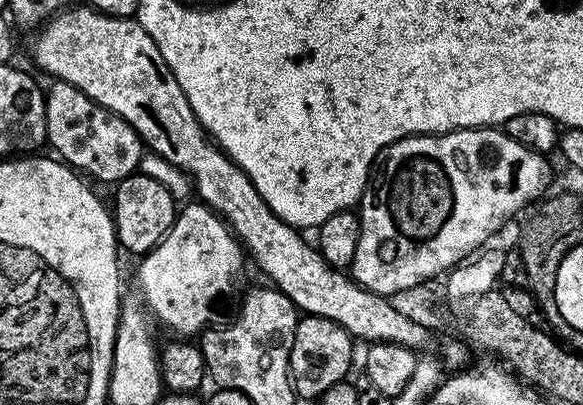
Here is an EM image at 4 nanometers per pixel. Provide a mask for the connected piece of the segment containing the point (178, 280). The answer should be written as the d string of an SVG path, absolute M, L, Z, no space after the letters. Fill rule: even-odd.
M195 200L187 205L191 204L192 206L187 206L184 208L184 210L182 207L182 209L176 213L175 222L172 224L170 232L168 232L168 234L166 234L166 236L159 241L159 245L154 246L152 250L148 250L146 254L142 255L140 262L143 263L141 263L139 266L139 290L141 293L143 293L144 304L147 305L153 313L155 313L156 320L159 322L164 322L164 324L167 325L173 333L175 333L173 334L175 336L191 336L187 334L195 334L195 336L202 335L204 330L214 327L216 323L218 323L215 322L218 320L218 318L223 318L226 316L227 305L229 305L235 298L235 290L233 287L231 287L231 277L233 277L234 274L242 268L243 258L245 262L245 251L242 245L240 245L240 243L237 241L235 235L231 233L231 227L228 226L227 223L224 222L214 210L210 210L210 208L203 205L202 202Z

